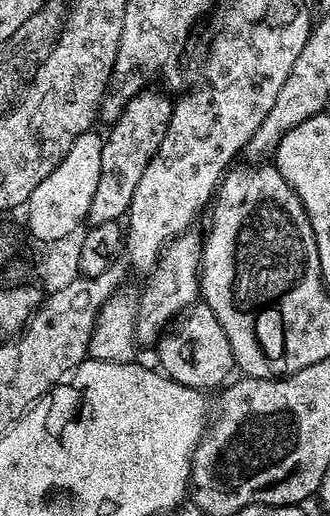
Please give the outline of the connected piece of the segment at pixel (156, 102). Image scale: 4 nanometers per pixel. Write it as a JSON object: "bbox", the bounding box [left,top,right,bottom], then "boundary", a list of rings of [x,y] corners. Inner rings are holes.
{"bbox":[88,90,174,225],"boundary":[[[147,90],[132,97],[128,106],[124,106],[118,121],[109,127],[110,133],[105,133],[100,180],[88,217],[91,225],[121,221],[129,213],[132,194],[136,194],[136,185],[139,184],[144,170],[148,170],[148,162],[152,162],[156,150],[160,150],[164,134],[168,134],[168,122],[172,122],[174,100],[162,92],[154,91]]]}

